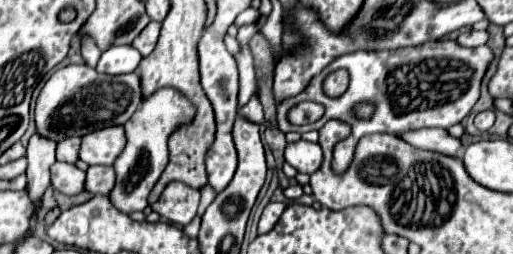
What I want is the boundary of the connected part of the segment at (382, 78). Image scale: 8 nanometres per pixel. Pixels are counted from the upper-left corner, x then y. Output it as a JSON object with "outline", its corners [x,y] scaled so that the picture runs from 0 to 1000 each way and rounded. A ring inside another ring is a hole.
{"outline":[[[846,157],[846,165],[827,165],[819,181],[803,189],[776,189],[776,197],[749,197],[749,205],[678,205],[671,220],[659,220],[632,268],[632,283],[616,291],[600,346],[593,362],[550,394],[538,425],[538,480],[546,520],[600,520],[600,512],[624,512],[639,472],[663,472],[674,480],[686,520],[671,559],[663,559],[651,583],[651,630],[647,661],[651,677],[671,677],[678,646],[686,638],[690,583],[698,551],[713,528],[729,520],[756,520],[756,528],[780,528],[791,512],[815,512],[815,504],[877,504],[881,488],[897,488],[924,409],[936,386],[936,331],[940,307],[963,236],[963,205],[951,181],[932,181],[932,189],[904,189],[889,173],[889,157]],[[671,268],[682,283],[682,339],[663,386],[639,386],[628,354],[632,307],[659,276]],[[608,394],[620,402],[635,425],[632,457],[596,496],[573,496],[561,480],[558,449],[565,417]],[[698,402],[725,402],[733,409],[733,441],[721,472],[698,472],[686,433]]]}

